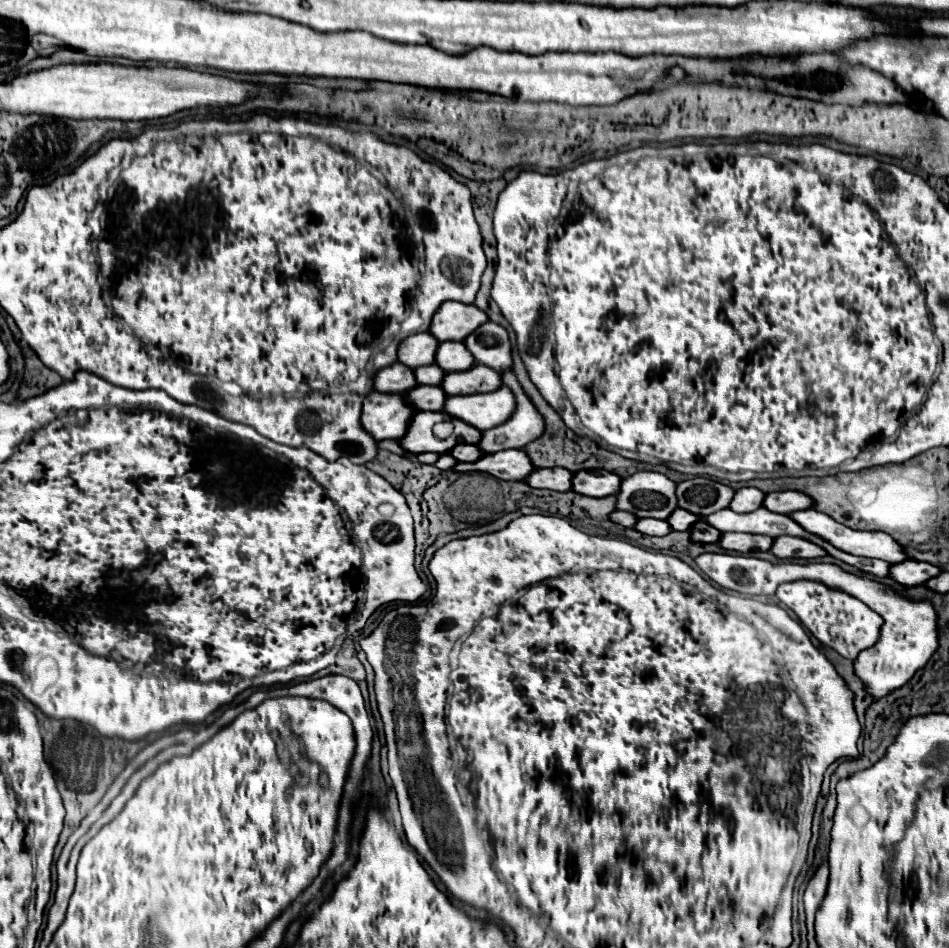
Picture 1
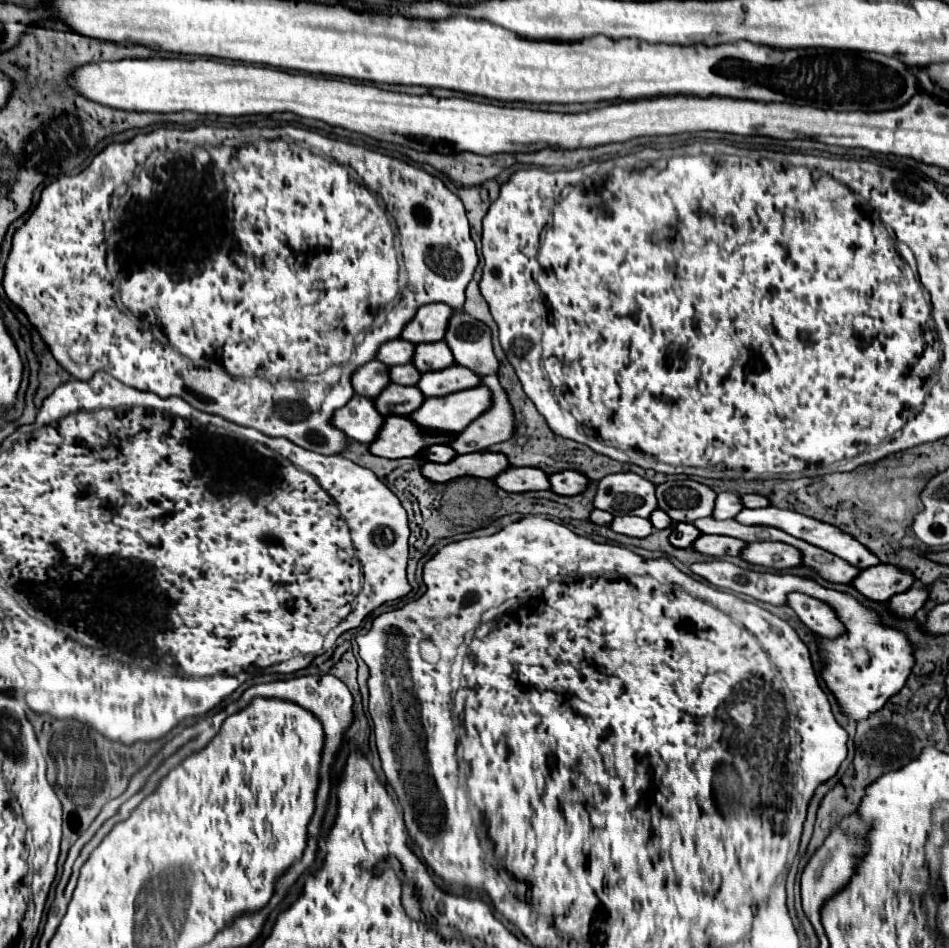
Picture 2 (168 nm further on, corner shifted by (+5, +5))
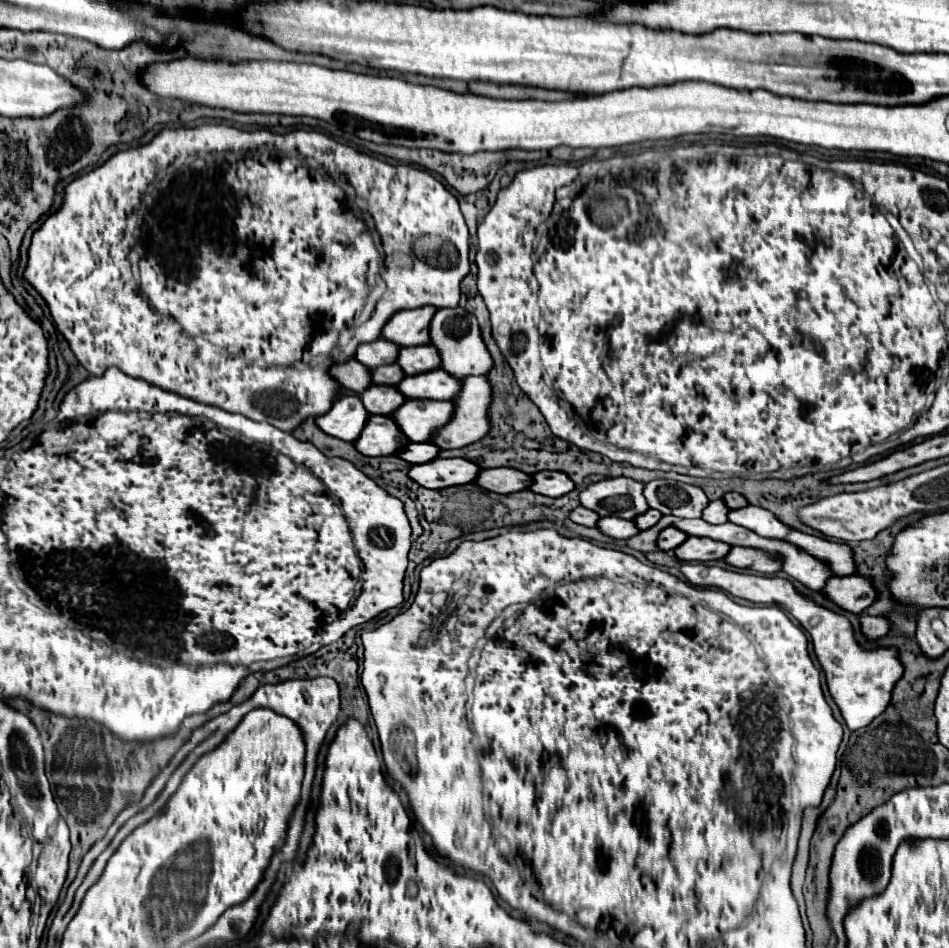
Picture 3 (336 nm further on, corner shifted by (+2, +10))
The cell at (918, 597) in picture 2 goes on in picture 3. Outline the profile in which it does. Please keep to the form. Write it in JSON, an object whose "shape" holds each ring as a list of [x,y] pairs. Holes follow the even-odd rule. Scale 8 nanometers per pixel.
{"shape":[[[862,614],[860,616],[860,626],[862,626],[862,634],[872,642],[880,640],[882,636],[888,634],[888,620],[886,618],[876,618],[876,616]]]}

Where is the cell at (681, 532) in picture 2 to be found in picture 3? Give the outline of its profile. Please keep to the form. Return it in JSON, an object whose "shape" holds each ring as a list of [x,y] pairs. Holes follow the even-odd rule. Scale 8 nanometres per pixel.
{"shape":[[[670,526],[670,528],[664,528],[664,530],[658,534],[656,544],[658,544],[658,548],[660,548],[660,550],[668,552],[668,550],[674,550],[676,546],[680,546],[686,538],[688,538],[686,534],[682,534],[680,530],[676,530],[676,528],[672,528],[672,526]]]}

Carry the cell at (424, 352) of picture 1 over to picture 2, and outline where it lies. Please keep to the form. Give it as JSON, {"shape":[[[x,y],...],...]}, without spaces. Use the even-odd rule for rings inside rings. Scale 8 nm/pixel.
{"shape":[[[395,337],[383,343],[383,347],[377,353],[377,359],[389,367],[395,367],[395,365],[411,363],[411,355],[415,355],[415,345],[411,345],[401,337]]]}

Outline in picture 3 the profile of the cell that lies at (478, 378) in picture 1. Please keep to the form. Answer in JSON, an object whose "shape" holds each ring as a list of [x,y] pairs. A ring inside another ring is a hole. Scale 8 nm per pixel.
{"shape":[[[436,368],[418,376],[406,376],[396,388],[406,400],[450,400],[460,390],[460,380]]]}

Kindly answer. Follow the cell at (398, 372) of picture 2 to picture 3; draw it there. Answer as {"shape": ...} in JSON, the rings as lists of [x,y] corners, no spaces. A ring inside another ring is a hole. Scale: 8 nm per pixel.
{"shape":[[[378,366],[372,370],[372,384],[384,384],[384,386],[396,386],[404,378],[404,372],[396,366]]]}

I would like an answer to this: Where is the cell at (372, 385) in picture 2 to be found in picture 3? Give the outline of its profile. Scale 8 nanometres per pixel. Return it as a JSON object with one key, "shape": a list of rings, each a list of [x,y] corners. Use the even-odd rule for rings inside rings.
{"shape":[[[348,360],[342,364],[334,364],[328,374],[346,390],[352,392],[364,392],[372,382],[370,382],[370,370],[362,366],[358,360]]]}

